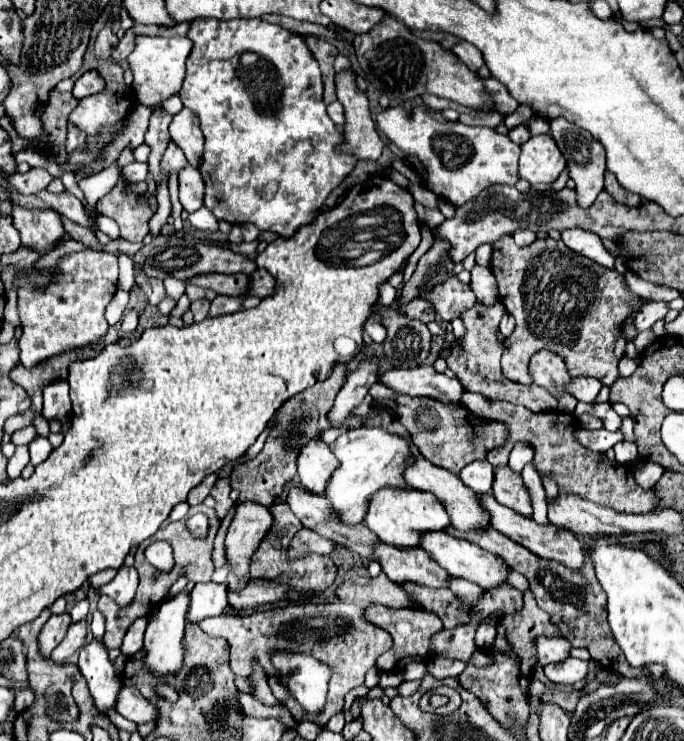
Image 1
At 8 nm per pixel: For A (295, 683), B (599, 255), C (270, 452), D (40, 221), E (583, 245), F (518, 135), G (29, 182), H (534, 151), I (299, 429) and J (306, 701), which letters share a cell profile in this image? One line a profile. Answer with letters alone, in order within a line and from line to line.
A J
B E
C I
D
F
G
H

